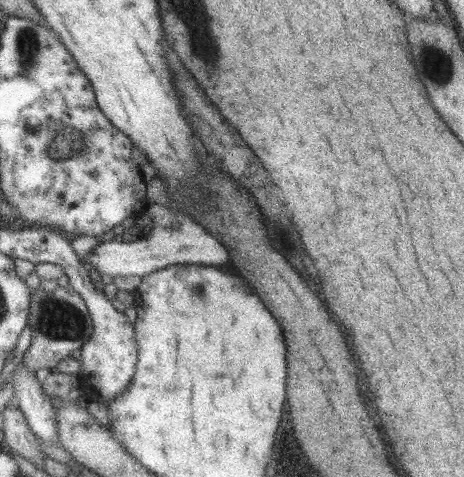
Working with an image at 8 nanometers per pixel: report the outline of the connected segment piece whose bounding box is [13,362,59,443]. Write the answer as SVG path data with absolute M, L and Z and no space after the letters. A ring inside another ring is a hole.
M22 362L14 371L13 385L32 433L39 441L58 443L57 410L36 380L35 371Z

